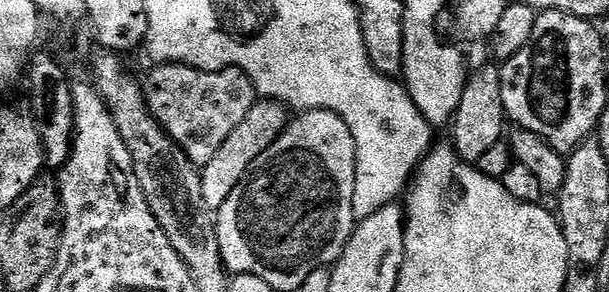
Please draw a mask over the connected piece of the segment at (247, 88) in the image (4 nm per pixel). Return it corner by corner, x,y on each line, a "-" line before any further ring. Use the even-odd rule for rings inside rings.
164,63
152,66
147,83
142,84
143,96
152,117
163,126
167,136
202,168
213,161
213,153
225,145
225,140
257,102
253,81
241,69
226,67
220,71
202,71
183,63

